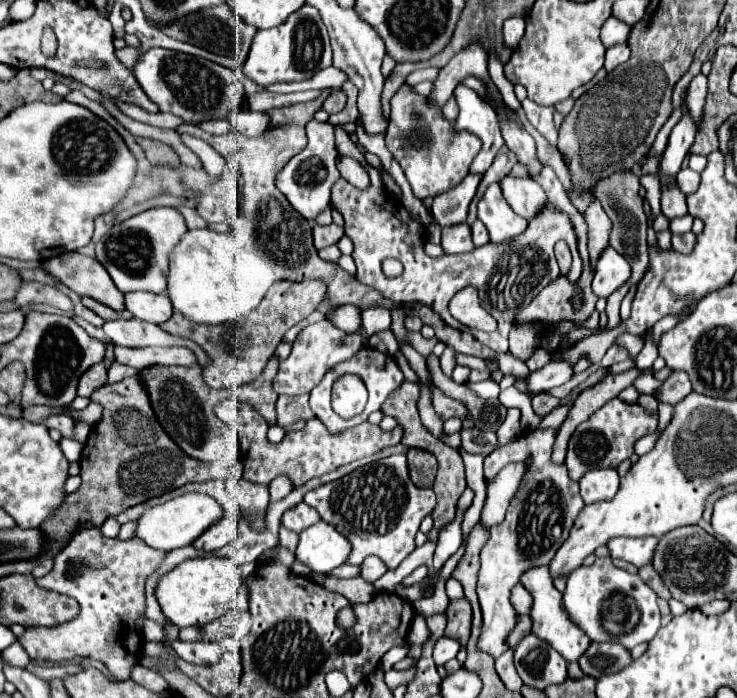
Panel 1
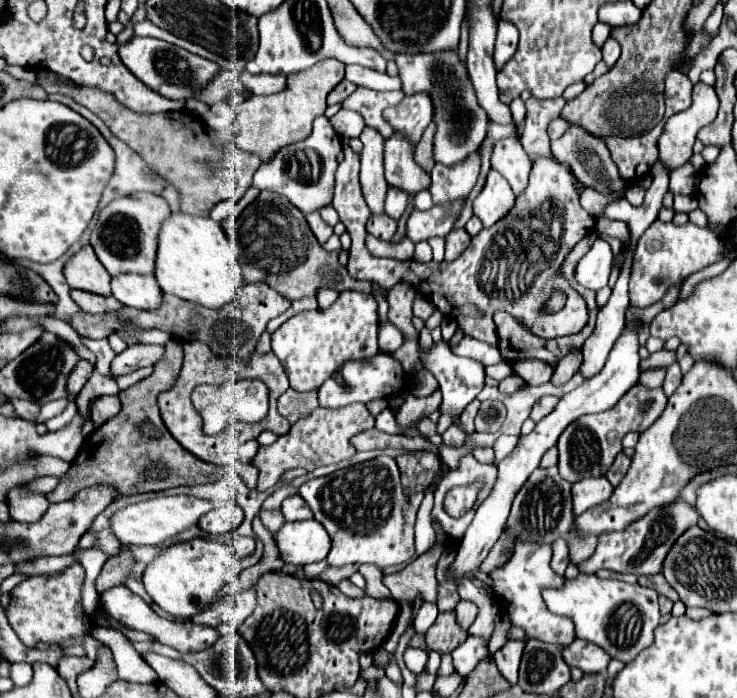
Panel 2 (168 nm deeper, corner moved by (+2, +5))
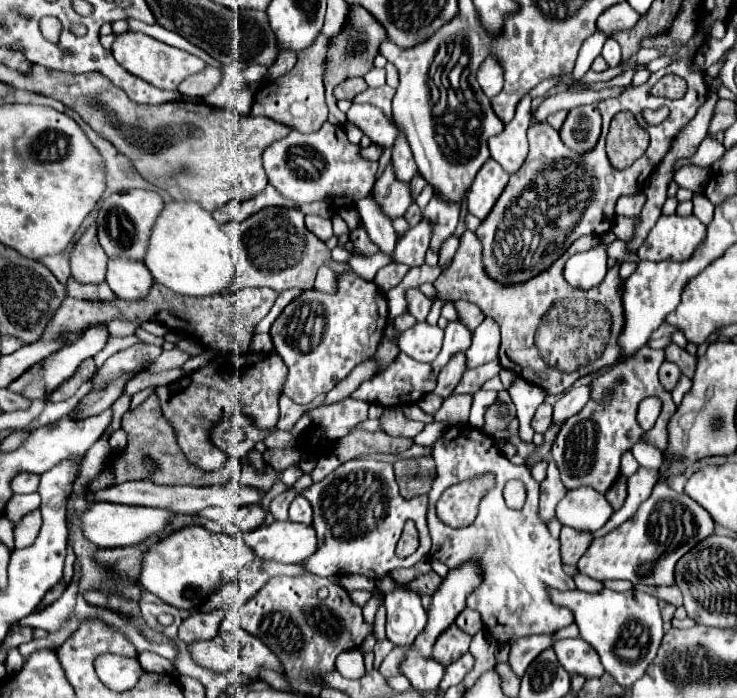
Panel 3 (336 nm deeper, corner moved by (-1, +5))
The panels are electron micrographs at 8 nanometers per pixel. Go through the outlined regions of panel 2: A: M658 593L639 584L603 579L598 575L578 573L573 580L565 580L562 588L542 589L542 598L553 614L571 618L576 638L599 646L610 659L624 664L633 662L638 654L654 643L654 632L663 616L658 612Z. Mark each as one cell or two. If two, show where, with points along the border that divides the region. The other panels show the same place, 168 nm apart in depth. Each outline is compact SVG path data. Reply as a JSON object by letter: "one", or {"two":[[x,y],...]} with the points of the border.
{"A":"one"}

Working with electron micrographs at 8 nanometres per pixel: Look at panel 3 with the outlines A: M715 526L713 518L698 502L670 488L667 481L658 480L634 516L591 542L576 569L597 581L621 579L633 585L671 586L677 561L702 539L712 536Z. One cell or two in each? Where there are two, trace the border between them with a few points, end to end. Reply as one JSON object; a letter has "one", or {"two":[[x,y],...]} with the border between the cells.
{"A":"one"}

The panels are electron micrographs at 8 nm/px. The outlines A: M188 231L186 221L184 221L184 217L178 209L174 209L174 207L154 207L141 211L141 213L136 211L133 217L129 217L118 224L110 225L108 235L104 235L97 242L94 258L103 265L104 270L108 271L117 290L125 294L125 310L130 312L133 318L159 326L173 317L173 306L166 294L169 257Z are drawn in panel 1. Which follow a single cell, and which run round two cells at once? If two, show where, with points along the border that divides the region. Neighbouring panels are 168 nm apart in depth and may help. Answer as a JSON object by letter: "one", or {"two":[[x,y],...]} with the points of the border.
{"A":{"two":[[165,293],[138,290],[125,294]]}}

